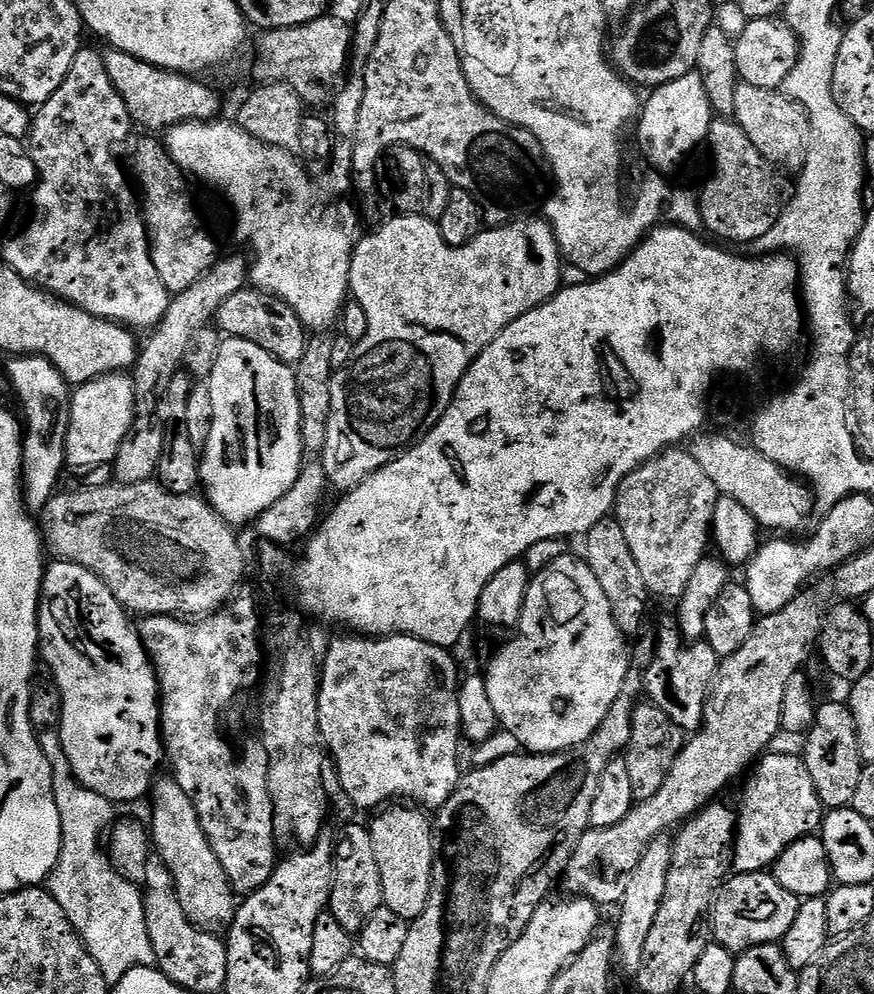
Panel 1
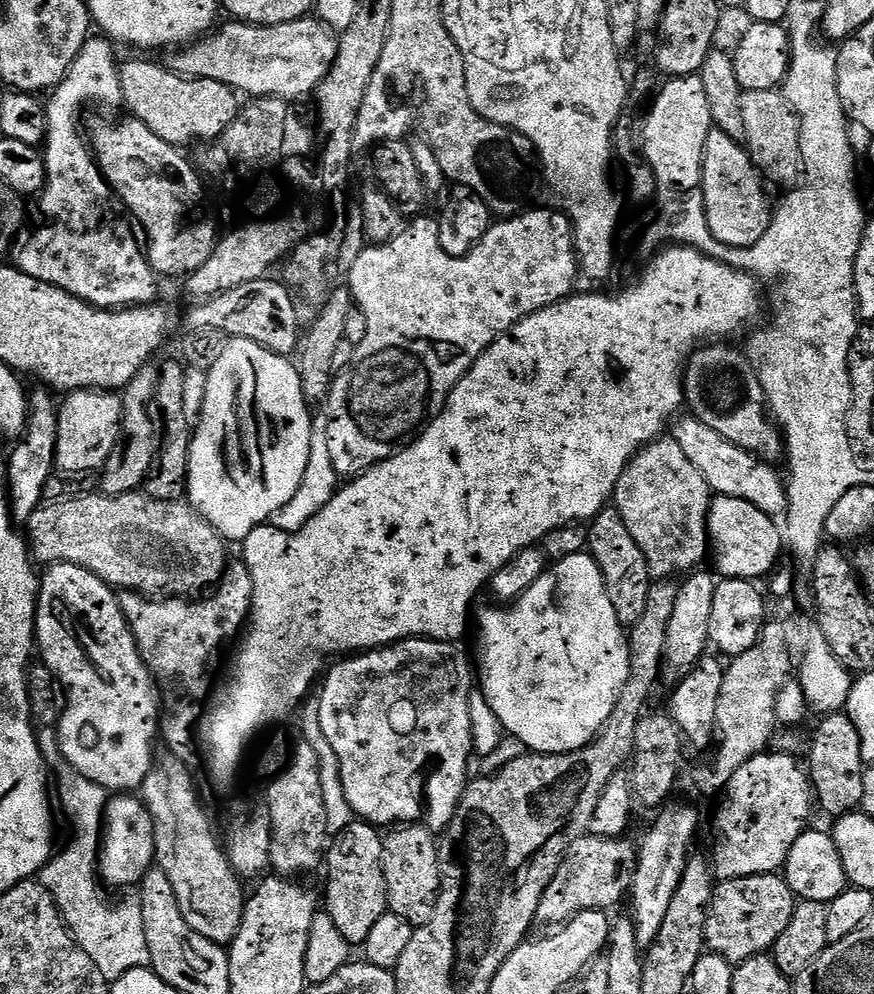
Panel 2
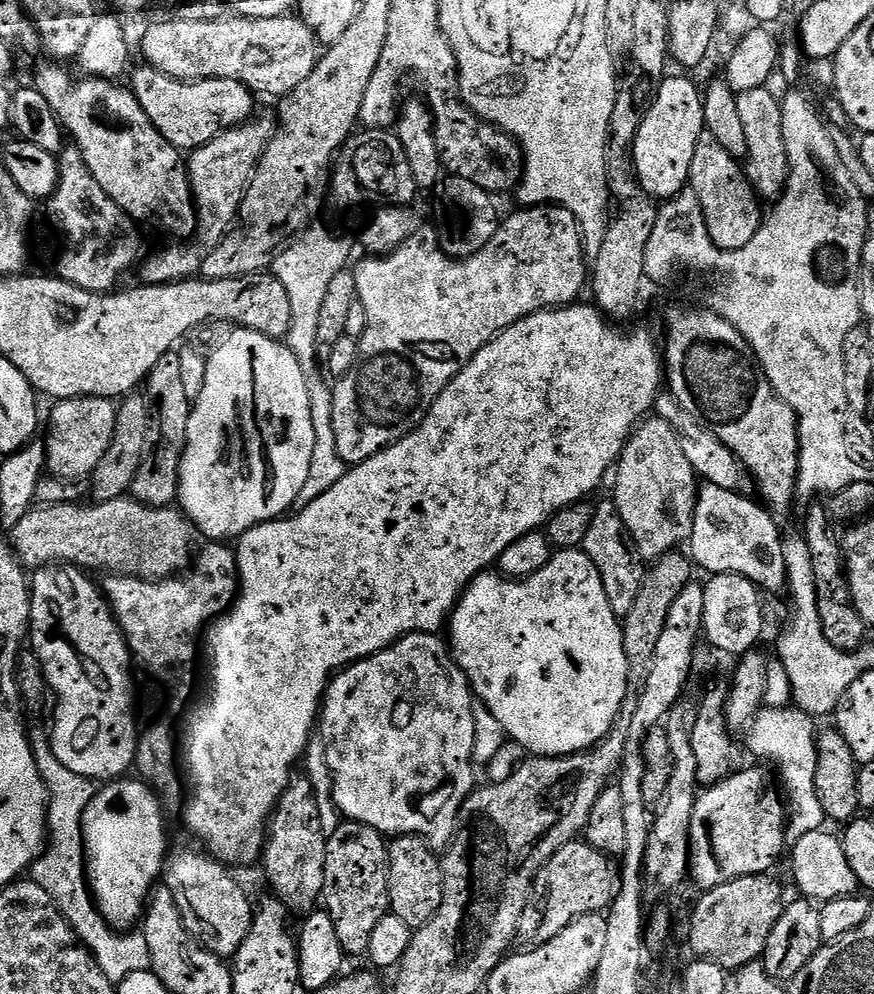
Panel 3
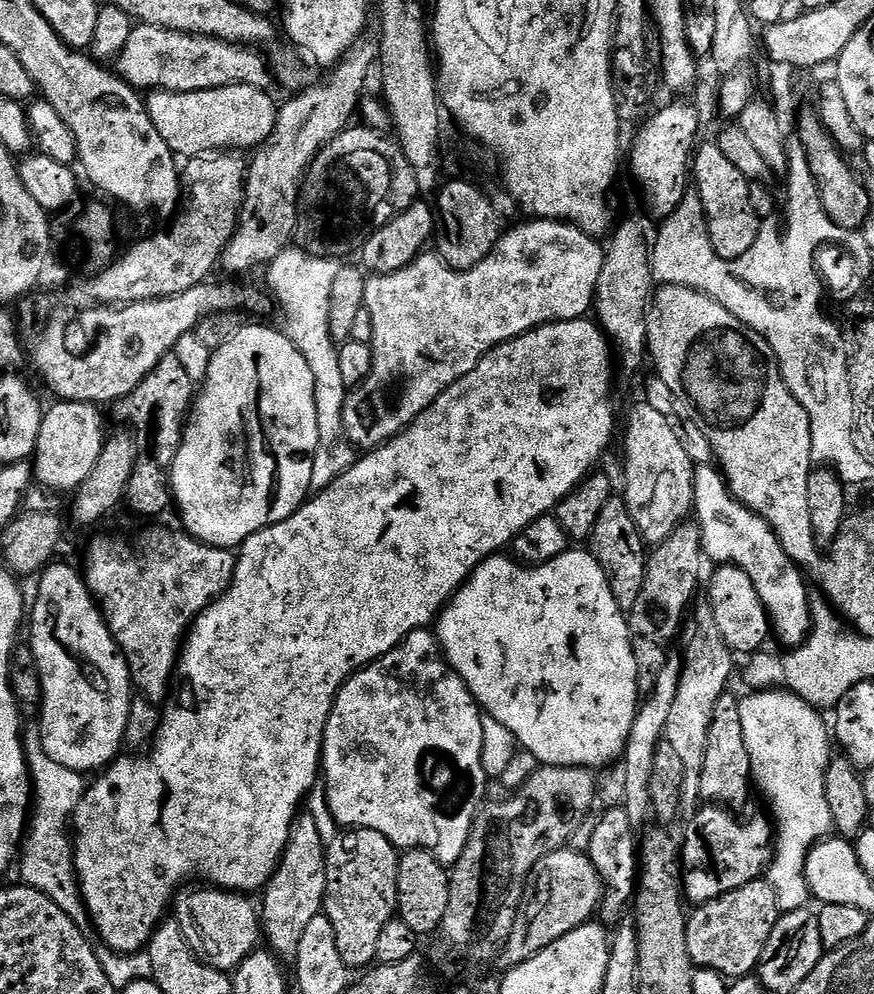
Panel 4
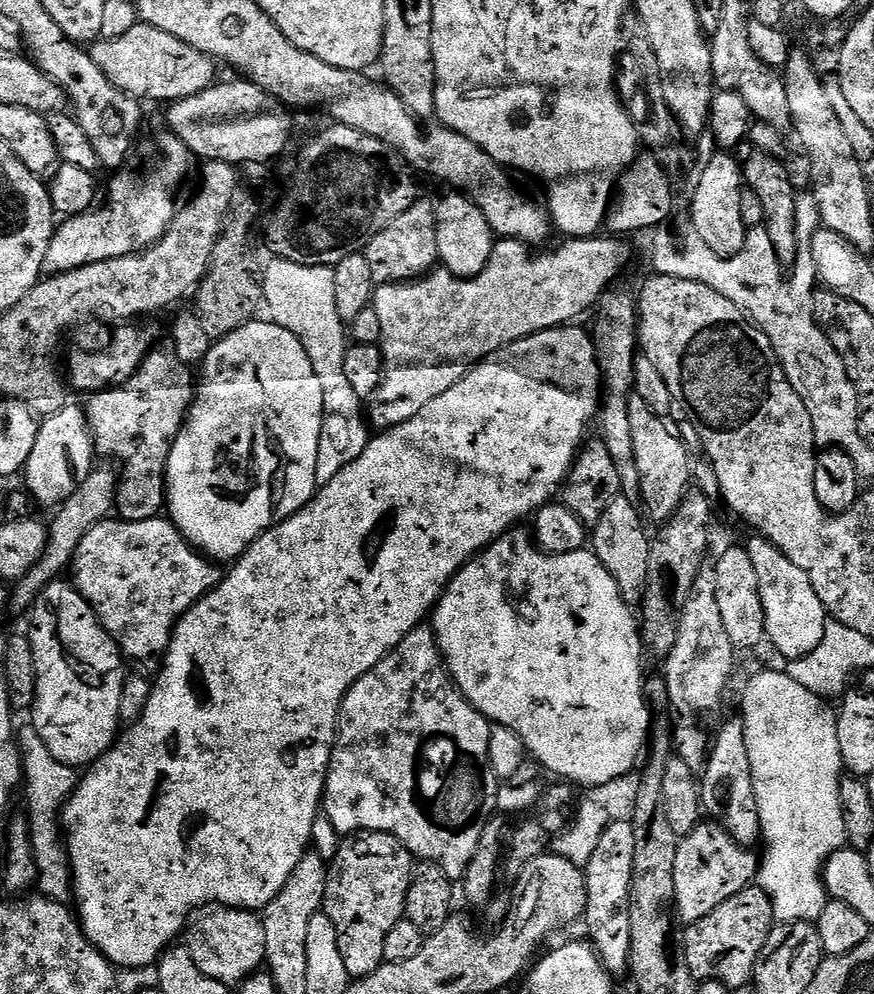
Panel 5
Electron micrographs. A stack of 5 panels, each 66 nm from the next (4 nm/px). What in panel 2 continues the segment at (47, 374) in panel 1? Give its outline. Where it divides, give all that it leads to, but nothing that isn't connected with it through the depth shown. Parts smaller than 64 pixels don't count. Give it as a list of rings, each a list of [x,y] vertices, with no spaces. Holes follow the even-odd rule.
[[[37,388],[29,395],[28,422],[19,444],[12,452],[8,462],[8,485],[6,491],[9,495],[9,509],[13,521],[20,526],[27,525],[30,514],[34,512],[45,495],[44,488],[51,472],[55,469],[57,446],[57,414],[59,412],[57,401],[47,389]]]

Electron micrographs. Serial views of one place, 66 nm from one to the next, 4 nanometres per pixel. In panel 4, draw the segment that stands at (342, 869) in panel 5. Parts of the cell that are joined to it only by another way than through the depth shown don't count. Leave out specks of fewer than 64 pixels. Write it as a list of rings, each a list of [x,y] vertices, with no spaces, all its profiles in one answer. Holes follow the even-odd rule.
[[[353,828],[340,835],[344,836],[336,836],[333,840],[331,837],[326,848],[328,869],[326,870],[323,915],[328,916],[334,926],[334,938],[338,938],[338,954],[342,954],[342,962],[346,962],[350,970],[356,970],[356,968],[364,970],[376,960],[378,938],[382,935],[382,926],[386,926],[386,922],[390,922],[398,912],[396,879],[401,853],[396,845],[391,844],[382,834],[378,834],[378,830]]]

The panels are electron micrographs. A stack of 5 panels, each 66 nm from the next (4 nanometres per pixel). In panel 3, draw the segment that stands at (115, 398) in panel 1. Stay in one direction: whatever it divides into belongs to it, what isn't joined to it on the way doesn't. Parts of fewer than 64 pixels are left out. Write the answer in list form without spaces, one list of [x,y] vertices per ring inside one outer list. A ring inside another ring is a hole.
[[[79,396],[76,400],[59,401],[53,408],[56,409],[52,417],[46,420],[47,471],[52,471],[60,480],[91,477],[98,462],[102,462],[102,454],[112,445],[117,405],[106,398]]]

